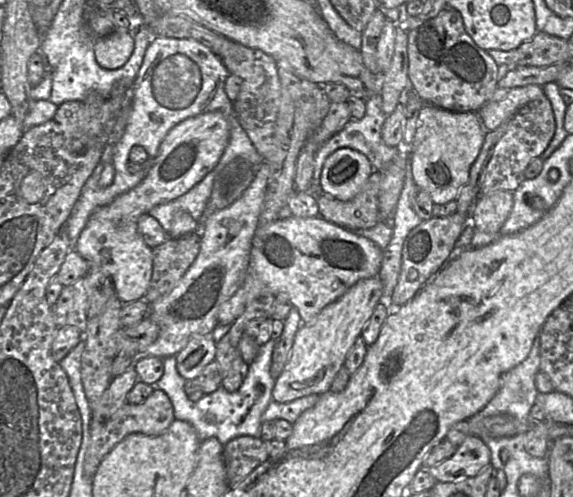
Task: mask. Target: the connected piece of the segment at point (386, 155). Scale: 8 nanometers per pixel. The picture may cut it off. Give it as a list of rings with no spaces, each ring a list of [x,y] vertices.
[[[379,95],[372,97],[366,101],[366,113],[360,120],[350,120],[339,133],[333,135],[324,145],[322,145],[315,157],[314,172],[312,184],[307,192],[310,192],[315,197],[316,201],[320,194],[324,194],[320,187],[320,177],[325,160],[340,148],[350,148],[365,155],[371,163],[374,170],[382,171],[388,164],[399,154],[397,147],[386,145],[382,139],[381,131],[387,116],[382,110],[382,100]]]

